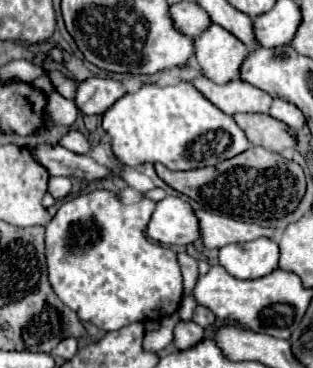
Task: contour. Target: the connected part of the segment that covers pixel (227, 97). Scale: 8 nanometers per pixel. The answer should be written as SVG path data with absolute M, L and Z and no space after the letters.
M200 76L194 80L194 86L224 114L234 116L238 112L244 114L258 114L268 112L272 104L272 96L264 90L246 84L244 80L232 80L228 84L214 84L206 76Z

